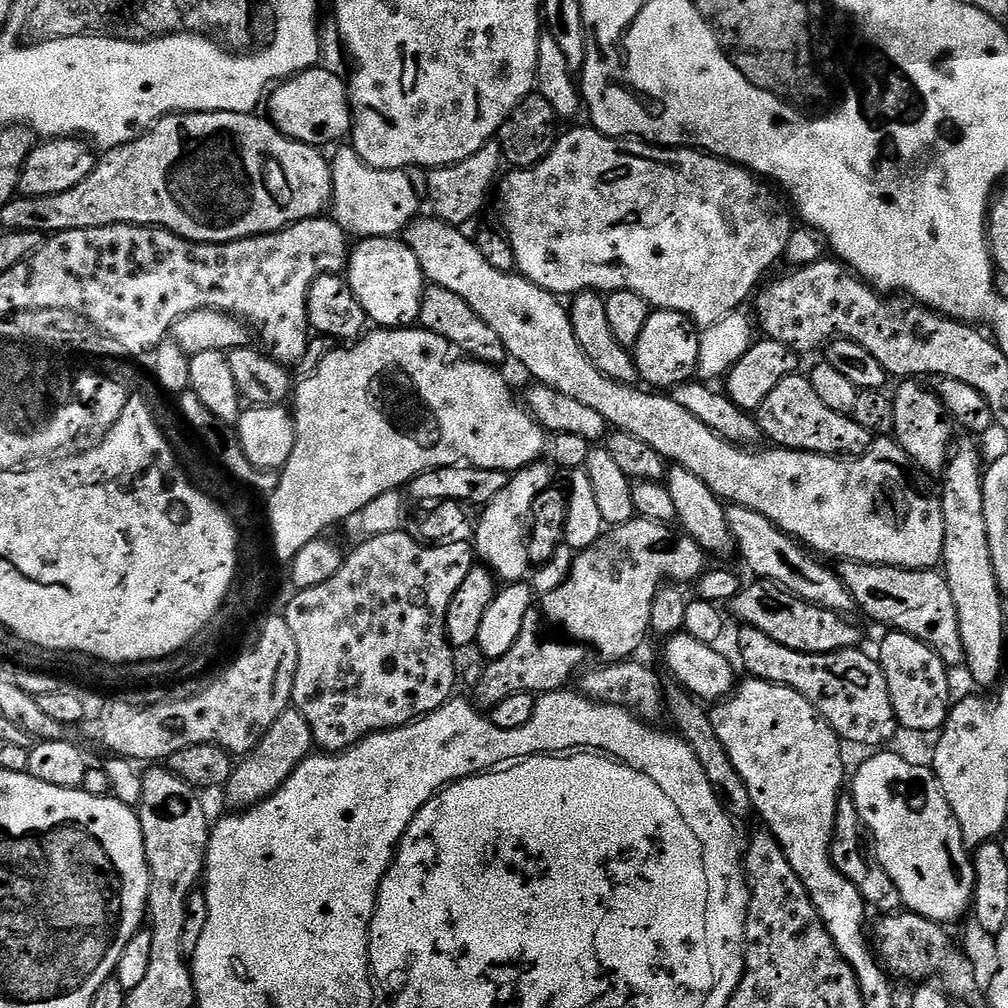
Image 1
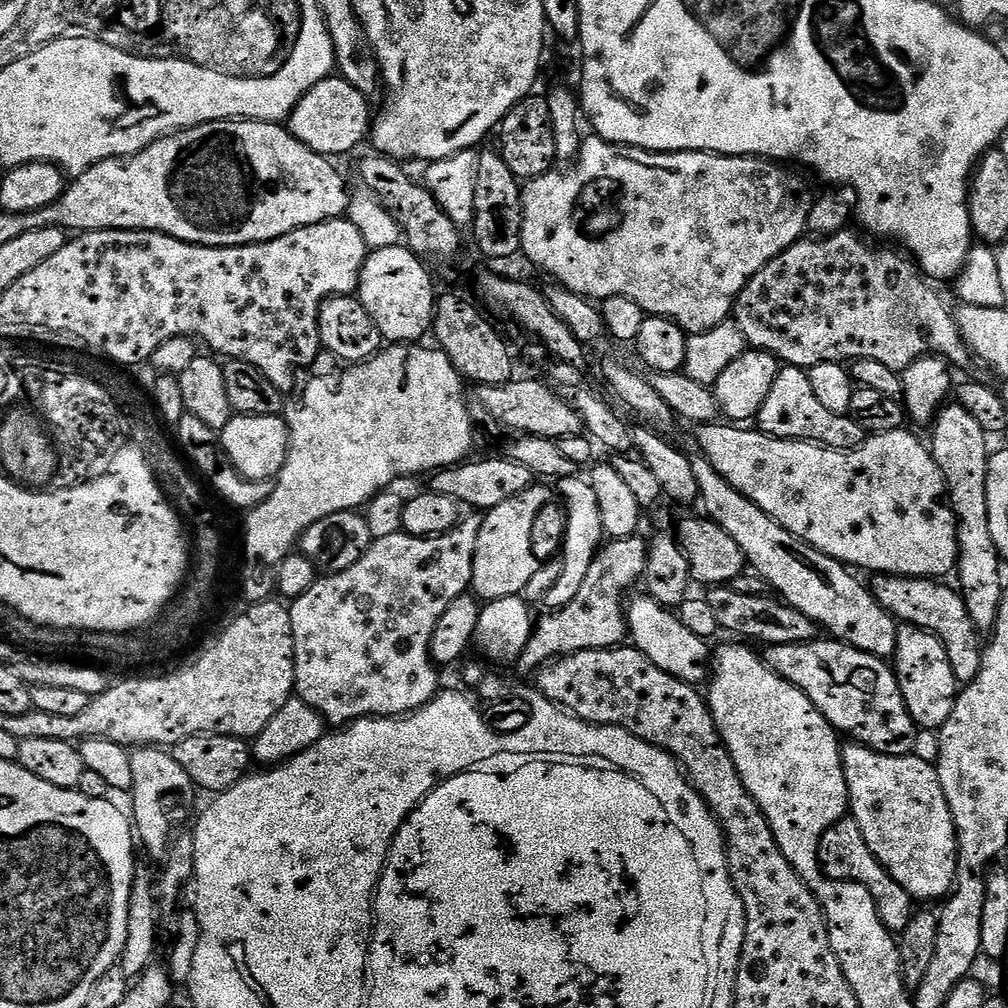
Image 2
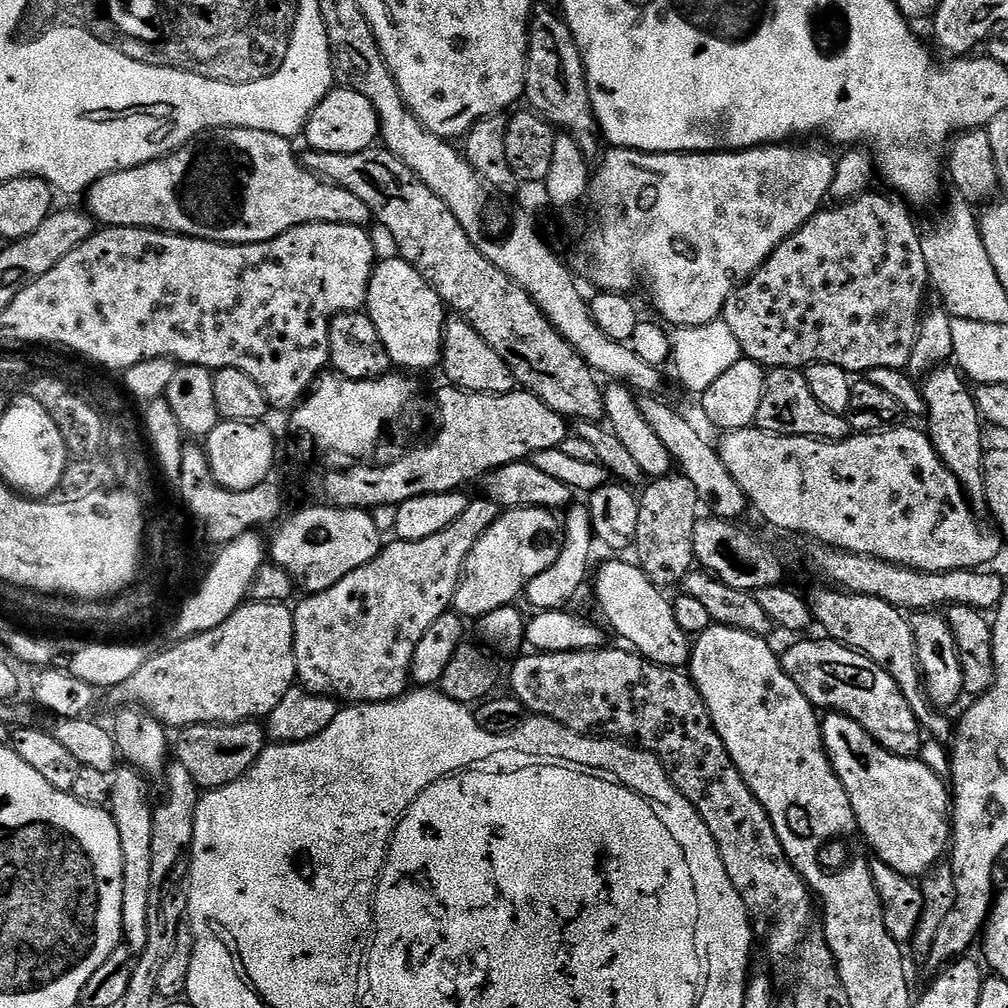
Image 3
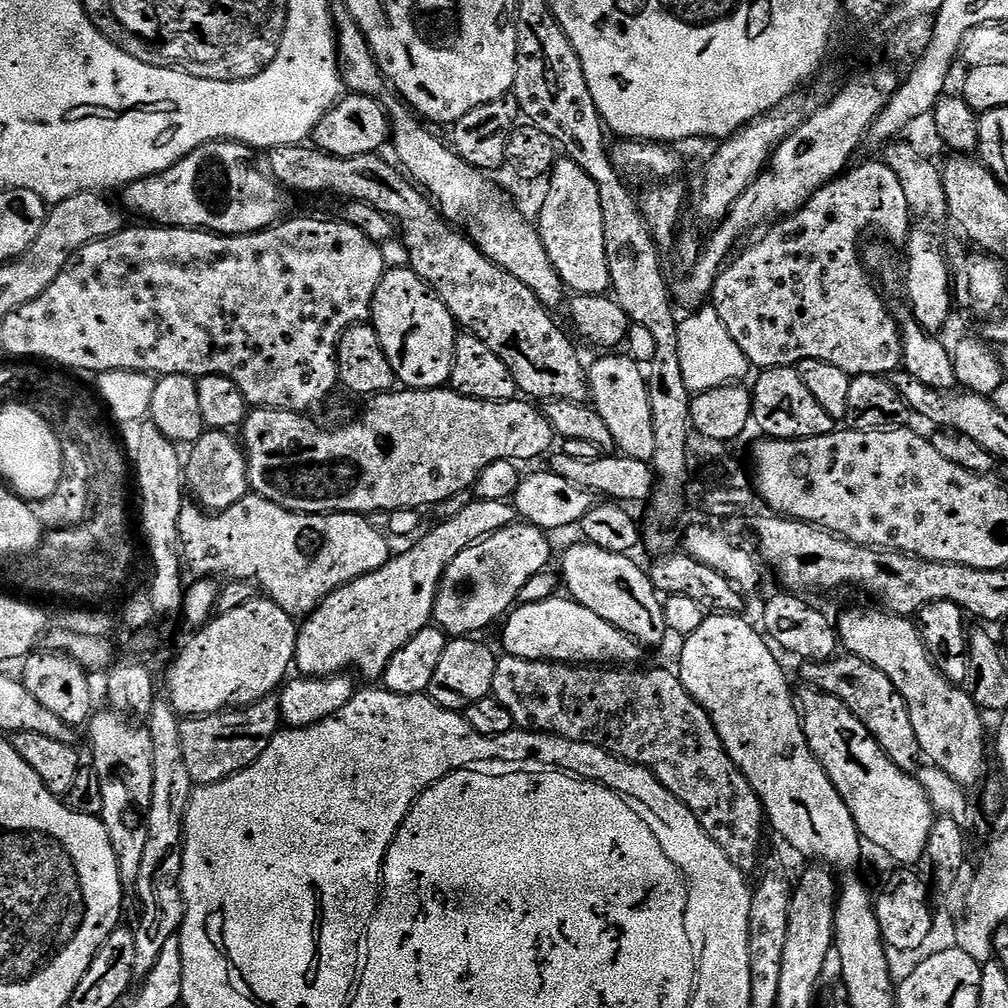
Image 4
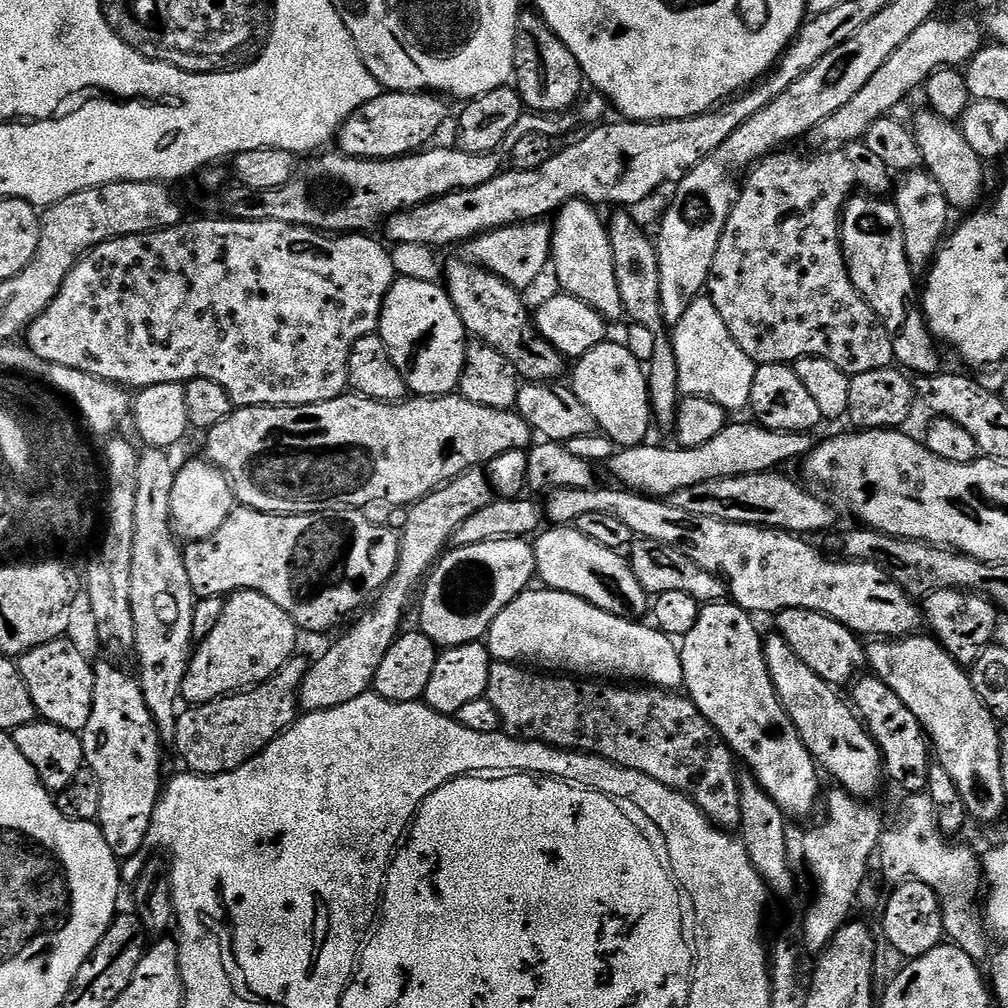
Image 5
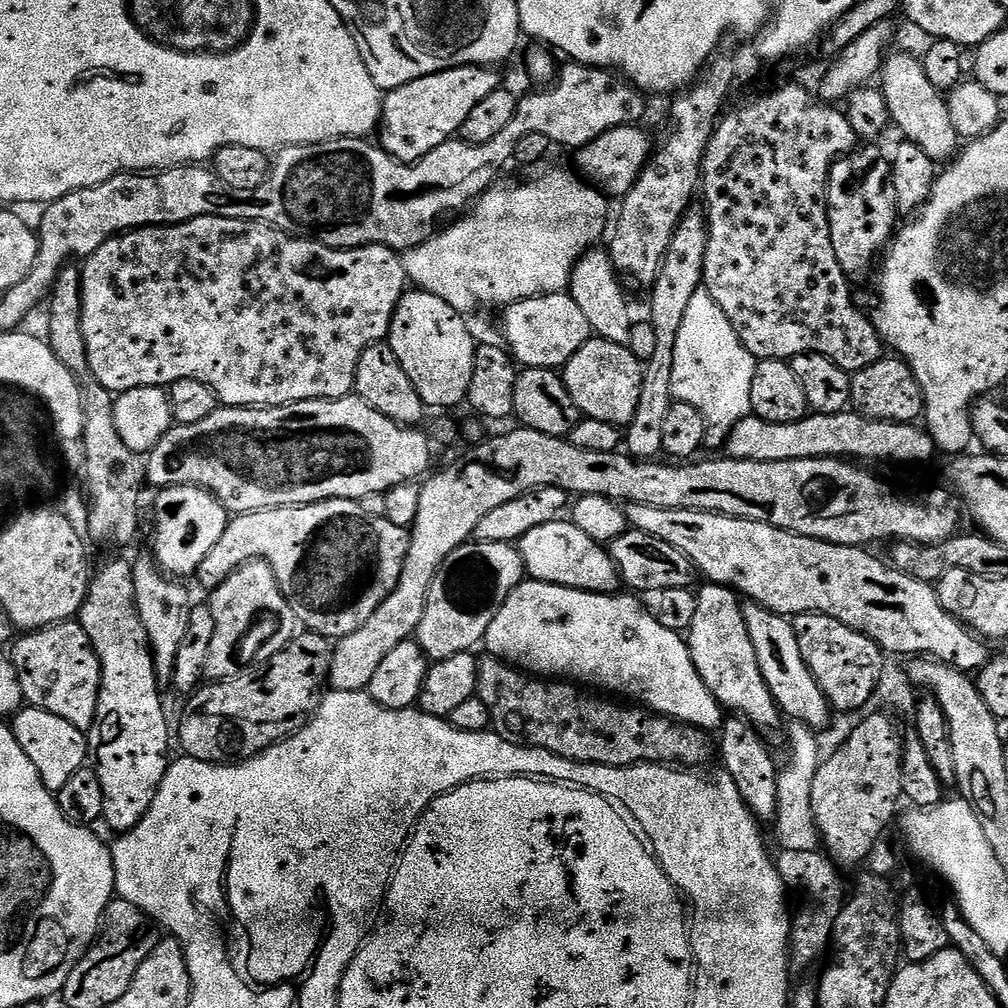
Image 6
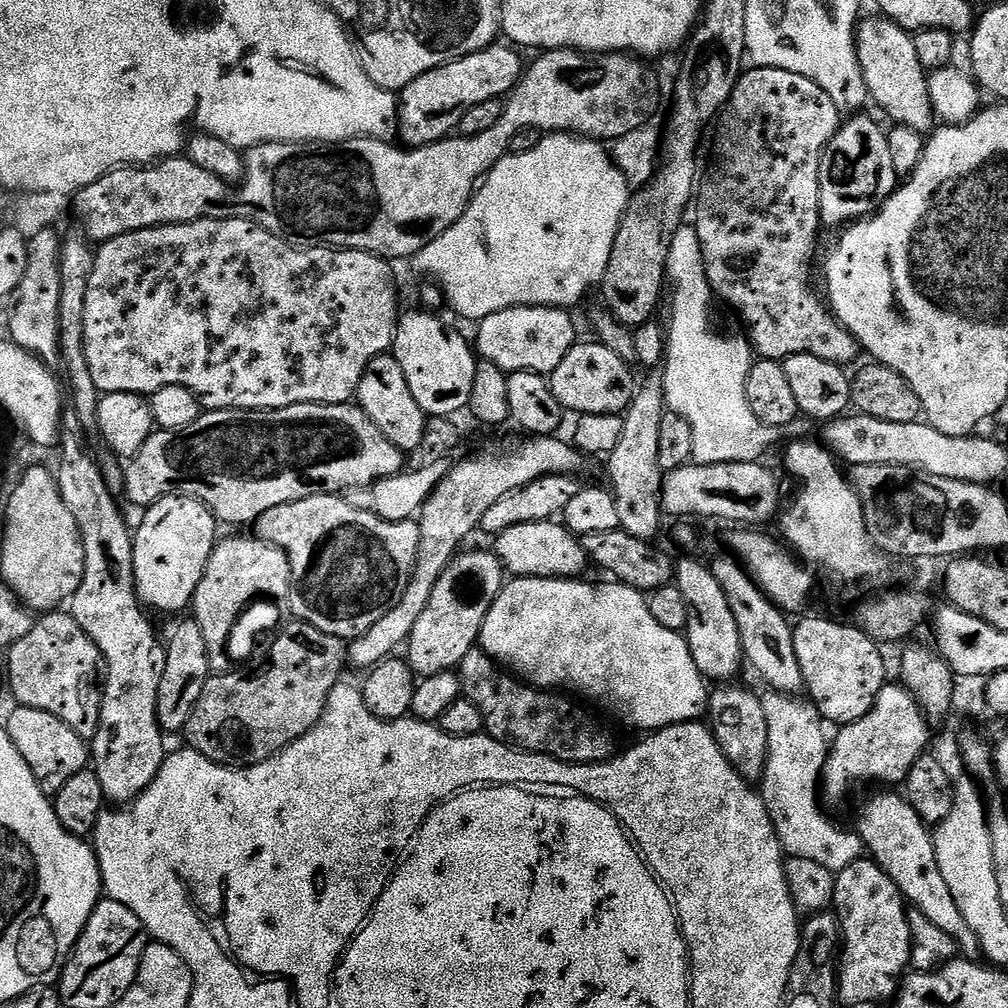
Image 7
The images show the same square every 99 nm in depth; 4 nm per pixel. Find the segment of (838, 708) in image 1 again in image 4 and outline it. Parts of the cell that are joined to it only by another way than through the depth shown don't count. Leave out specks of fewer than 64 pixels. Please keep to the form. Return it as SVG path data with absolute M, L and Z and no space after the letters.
M847 654L837 655L831 660L818 660L803 665L800 676L805 685L819 690L823 695L838 698L866 726L866 730L880 744L880 748L892 760L894 766L903 772L916 774L922 767L922 753L918 746L918 737L914 734L914 726L910 722L908 704L898 694L898 690L874 666L865 660Z

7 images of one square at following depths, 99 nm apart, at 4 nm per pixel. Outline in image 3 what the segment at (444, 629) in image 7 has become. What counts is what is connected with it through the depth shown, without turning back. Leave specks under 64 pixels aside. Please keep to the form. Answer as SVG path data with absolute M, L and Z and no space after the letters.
M510 508L501 511L500 516L478 538L474 550L464 560L464 575L456 587L452 608L461 618L479 618L490 614L490 610L506 608L517 603L528 583L542 570L550 570L560 553L559 547L540 548L540 543L551 532L559 533L561 521L557 513L547 508Z

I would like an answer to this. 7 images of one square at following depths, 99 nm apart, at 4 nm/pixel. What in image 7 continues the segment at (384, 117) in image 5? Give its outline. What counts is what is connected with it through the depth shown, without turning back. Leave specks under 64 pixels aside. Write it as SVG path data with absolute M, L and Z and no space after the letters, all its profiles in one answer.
M494 42L481 52L438 66L400 89L398 129L401 138L405 140L403 143L409 149L424 148L427 144L437 144L439 140L451 137L459 129L462 114L466 114L466 110L479 106L481 102L507 97L520 83L526 67L525 61L520 61L516 53L519 51L515 47L500 43Z

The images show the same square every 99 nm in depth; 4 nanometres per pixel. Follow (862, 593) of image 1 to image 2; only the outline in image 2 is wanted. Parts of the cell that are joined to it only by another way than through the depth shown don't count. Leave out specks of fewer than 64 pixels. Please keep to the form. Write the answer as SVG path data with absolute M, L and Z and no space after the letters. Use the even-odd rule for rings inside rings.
M876 574L871 577L872 596L897 621L913 624L922 630L932 632L946 646L950 654L950 666L954 666L957 685L963 686L978 678L982 666L982 634L977 631L966 610L966 602L955 587L947 588L944 582L936 578L918 576L885 576ZM981 640L981 644L980 644Z

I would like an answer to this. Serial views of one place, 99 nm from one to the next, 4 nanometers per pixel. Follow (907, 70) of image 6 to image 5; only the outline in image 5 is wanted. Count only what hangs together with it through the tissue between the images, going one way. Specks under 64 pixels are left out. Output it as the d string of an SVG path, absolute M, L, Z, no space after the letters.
M923 111L917 114L916 128L914 127L916 147L920 149L923 167L931 173L934 182L942 186L942 194L946 194L953 209L975 209L984 192L985 161L978 154L974 154L974 149L970 147L970 142L966 142L963 131L953 121L942 119L934 111Z

